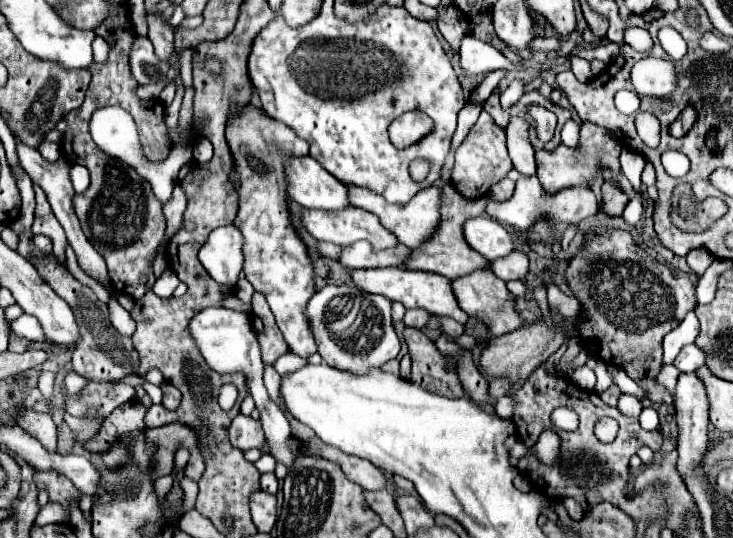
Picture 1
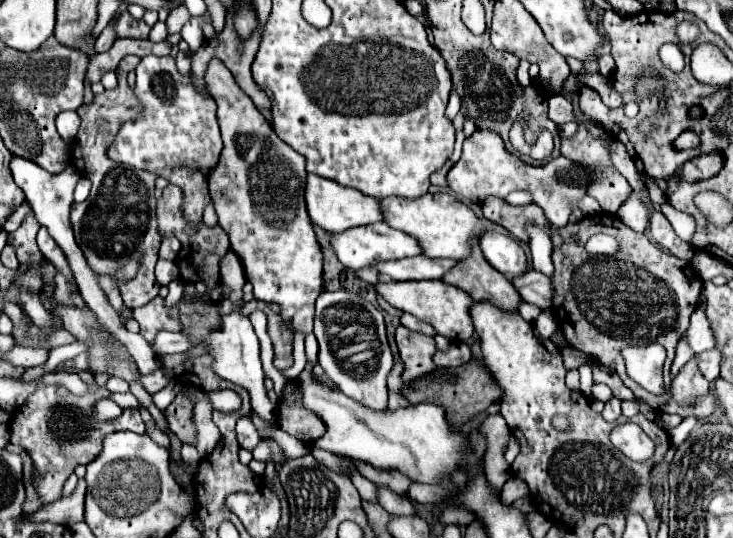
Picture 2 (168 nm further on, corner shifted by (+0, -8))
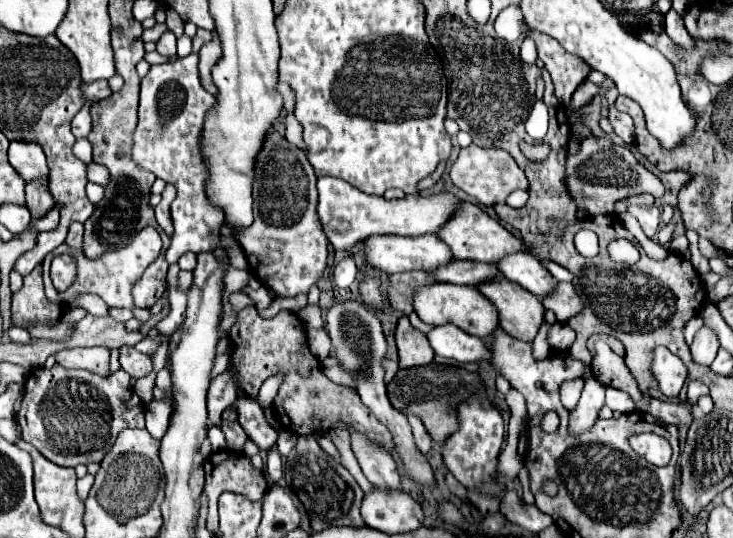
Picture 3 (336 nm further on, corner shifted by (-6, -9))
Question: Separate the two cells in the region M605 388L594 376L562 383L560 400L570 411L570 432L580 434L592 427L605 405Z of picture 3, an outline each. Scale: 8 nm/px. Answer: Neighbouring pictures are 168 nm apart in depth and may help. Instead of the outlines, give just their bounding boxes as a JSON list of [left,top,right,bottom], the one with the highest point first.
[[570,376,605,434],[560,377,584,411]]

